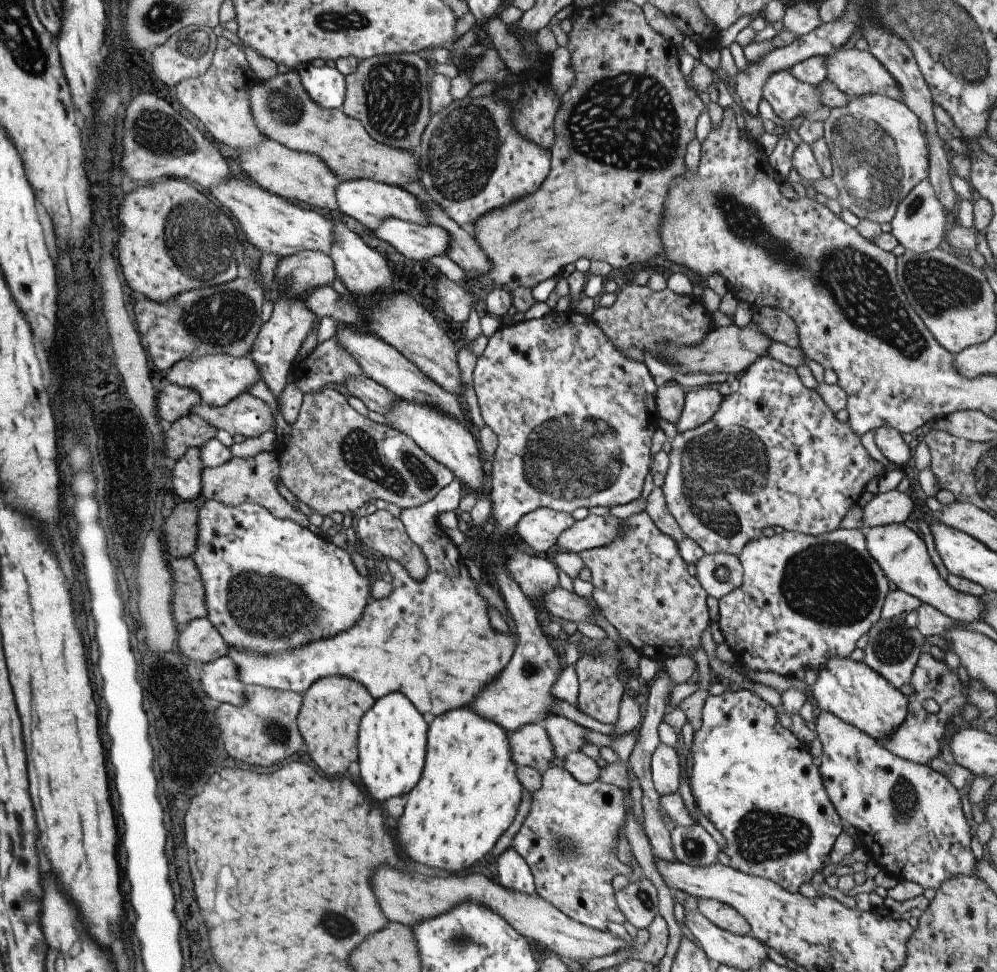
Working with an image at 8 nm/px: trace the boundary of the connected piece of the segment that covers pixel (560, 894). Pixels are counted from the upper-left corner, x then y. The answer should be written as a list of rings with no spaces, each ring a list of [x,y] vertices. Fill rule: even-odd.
[[[553,766],[542,773],[540,790],[531,794],[530,812],[512,840],[511,848],[514,848],[530,866],[536,892],[572,920],[594,930],[606,932],[609,922],[624,924],[626,916],[618,908],[616,892],[612,887],[614,876],[626,871],[616,856],[620,829],[626,826],[628,812],[623,790],[602,781],[592,784],[578,782],[564,767]]]

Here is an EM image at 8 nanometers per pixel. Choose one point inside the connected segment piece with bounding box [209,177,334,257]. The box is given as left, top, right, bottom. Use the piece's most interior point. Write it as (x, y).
(273, 224)

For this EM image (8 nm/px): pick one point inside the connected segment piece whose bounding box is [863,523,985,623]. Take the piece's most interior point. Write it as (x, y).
(902, 556)

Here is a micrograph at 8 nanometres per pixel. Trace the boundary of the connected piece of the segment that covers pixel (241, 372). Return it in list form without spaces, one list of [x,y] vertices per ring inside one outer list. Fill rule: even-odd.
[[[218,354],[201,356],[200,358],[186,358],[182,362],[176,362],[166,374],[165,382],[171,382],[178,386],[196,390],[202,401],[207,405],[215,407],[226,406],[228,402],[232,402],[234,398],[240,394],[246,394],[246,388],[256,384],[258,380],[262,380],[262,374],[258,370],[258,366],[254,364],[254,360],[244,357],[236,358],[230,355]]]

